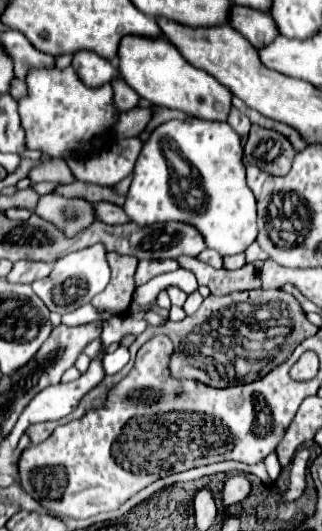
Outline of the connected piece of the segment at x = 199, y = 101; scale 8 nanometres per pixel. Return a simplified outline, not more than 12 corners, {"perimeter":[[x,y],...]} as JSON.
{"perimeter":[[123,36],[117,66],[145,100],[227,120],[231,92],[165,38]]}

